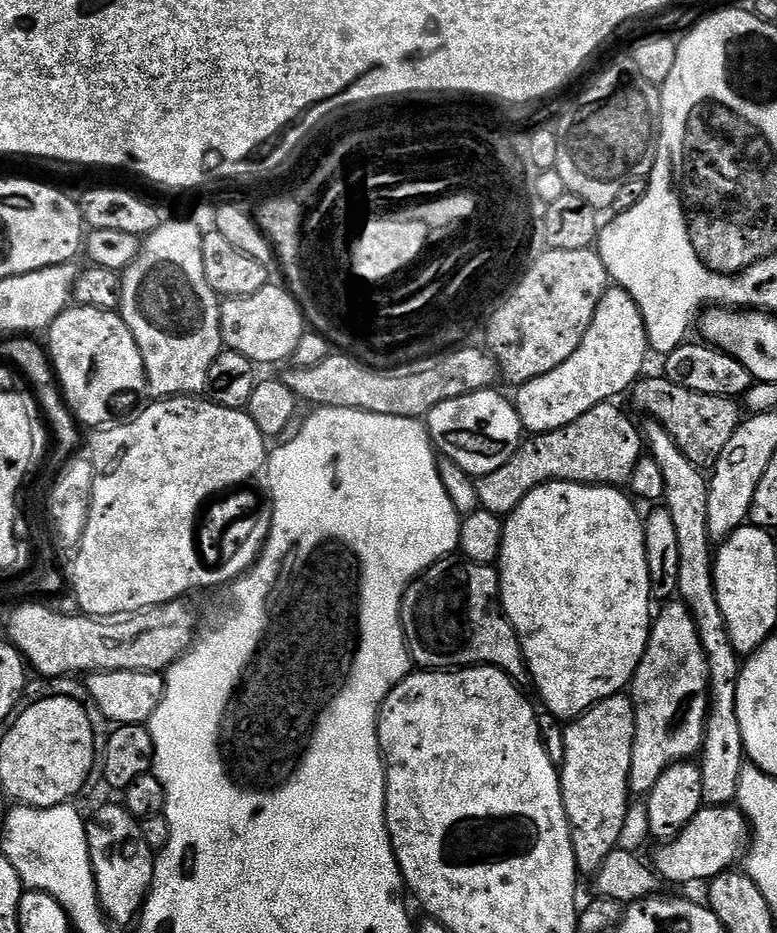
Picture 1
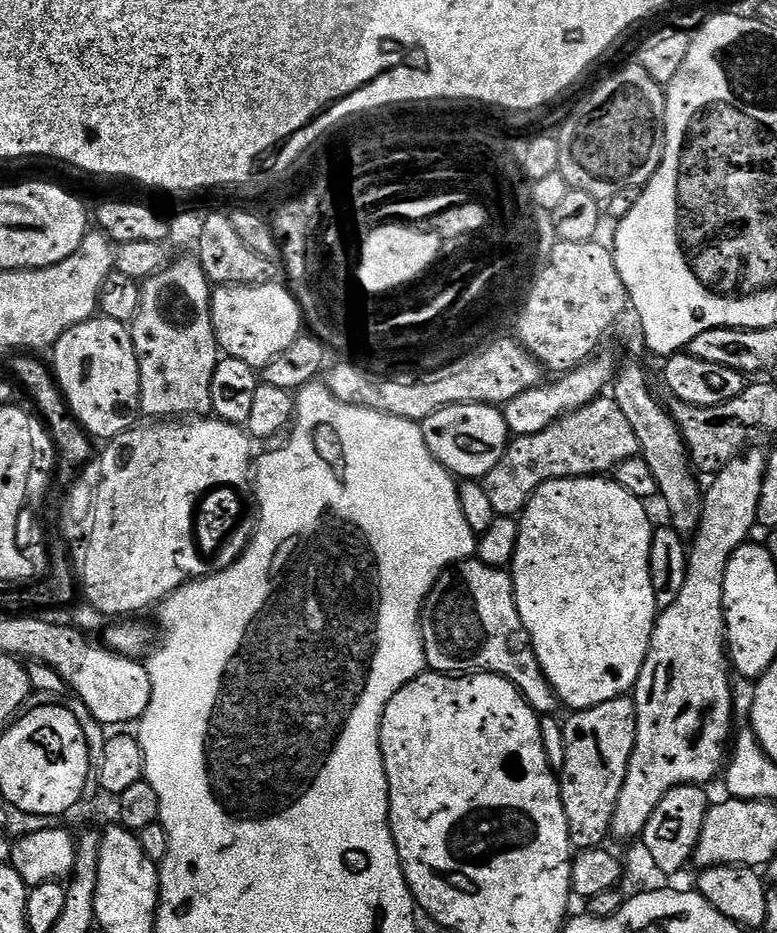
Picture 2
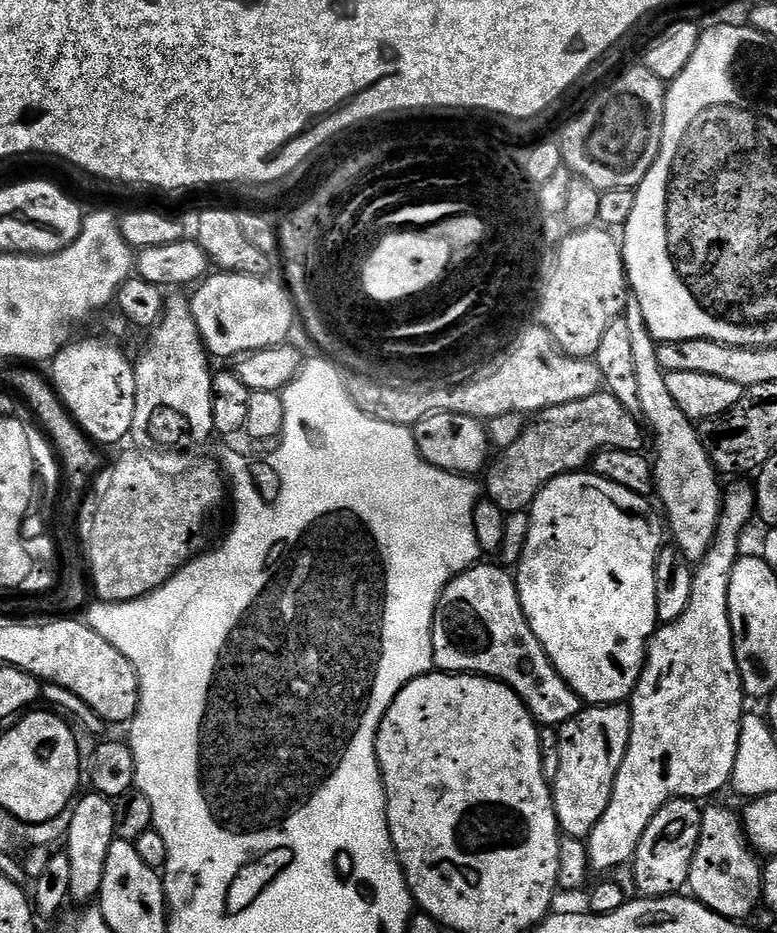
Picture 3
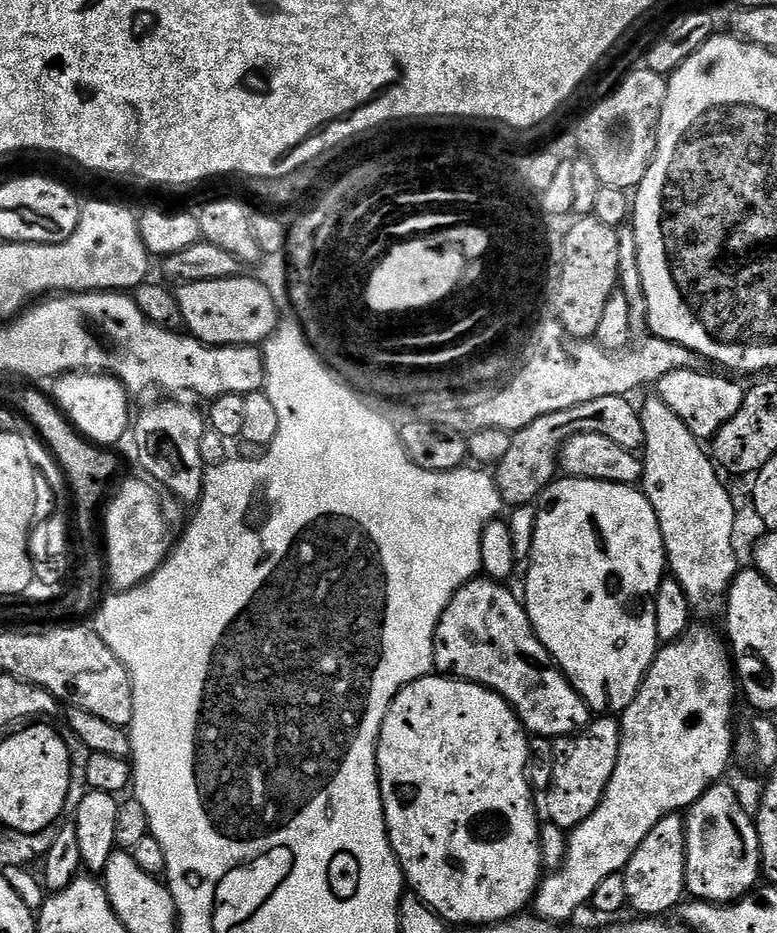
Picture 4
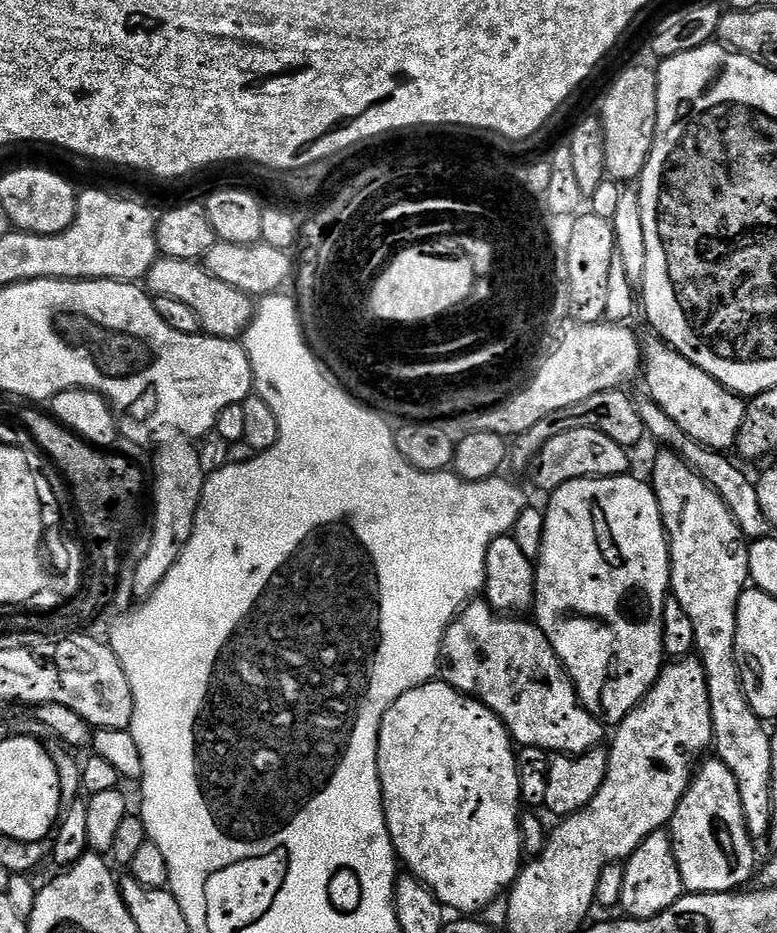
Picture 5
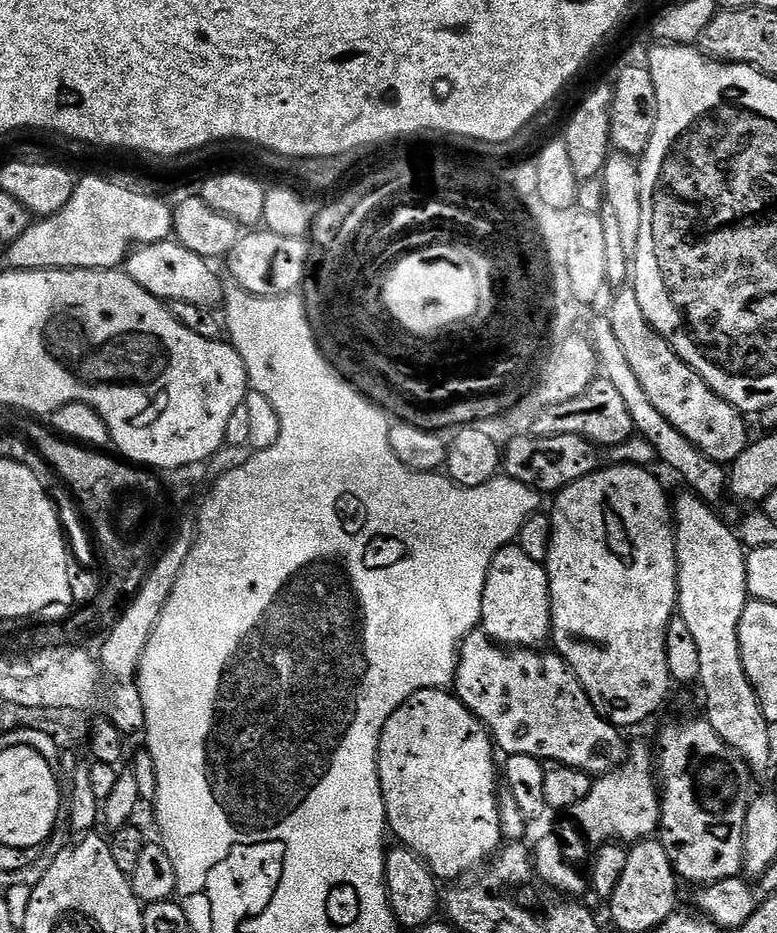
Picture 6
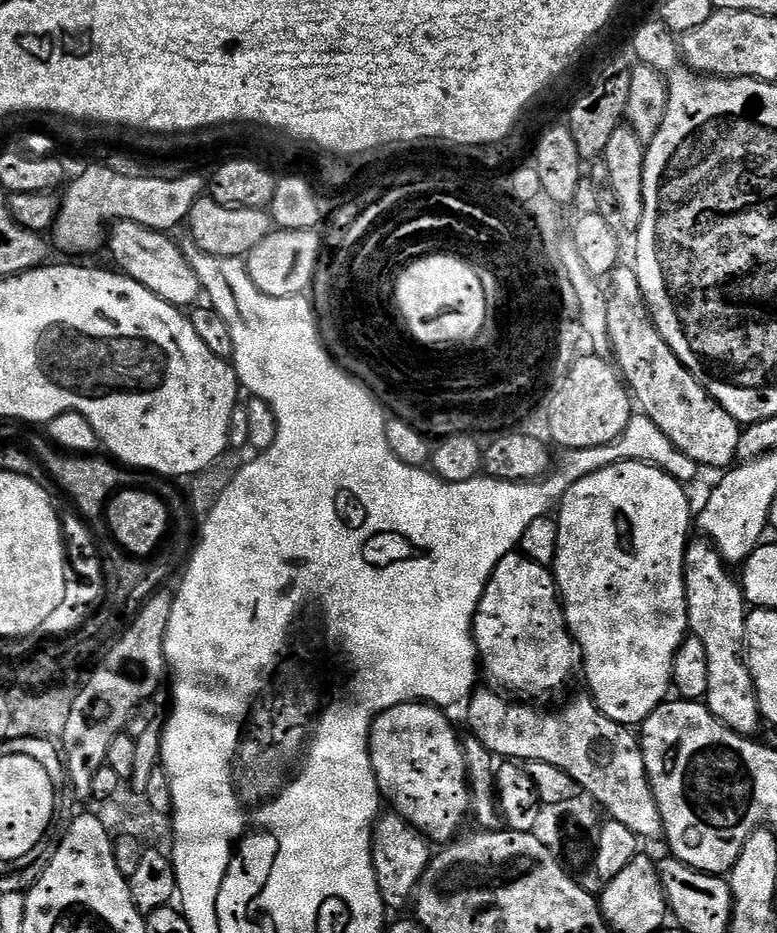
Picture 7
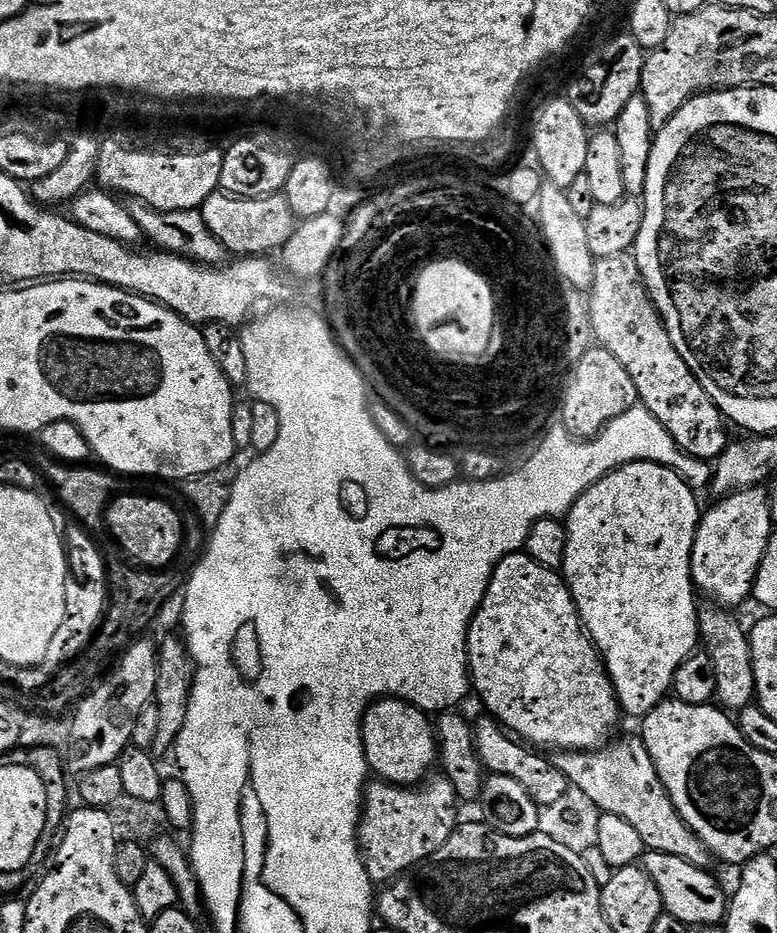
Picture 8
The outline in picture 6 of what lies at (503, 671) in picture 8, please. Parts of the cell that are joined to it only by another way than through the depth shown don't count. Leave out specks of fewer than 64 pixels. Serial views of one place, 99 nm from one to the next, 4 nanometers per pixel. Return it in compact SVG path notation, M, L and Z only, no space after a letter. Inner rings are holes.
M513 542L507 544L502 550L498 550L498 554L494 554L494 562L490 562L490 570L486 574L486 586L482 590L482 614L480 615L480 624L482 625L482 631L495 640L497 644L501 646L507 646L510 648L534 648L539 649L541 646L549 643L552 635L552 599L550 598L550 586L548 585L548 569L544 564L534 562L534 558L529 558L526 554L526 550L522 550L519 543Z

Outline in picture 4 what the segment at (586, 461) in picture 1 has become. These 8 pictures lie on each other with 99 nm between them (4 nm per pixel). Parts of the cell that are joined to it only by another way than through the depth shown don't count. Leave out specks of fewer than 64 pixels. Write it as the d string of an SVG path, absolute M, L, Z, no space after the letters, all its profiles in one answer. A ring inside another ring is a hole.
M626 396L594 398L594 402L582 402L558 414L542 414L542 418L534 418L530 426L514 433L510 450L506 450L502 462L494 468L494 479L505 505L517 508L533 503L557 479L564 443L578 434L606 434L606 438L618 442L618 446L626 446L626 450L639 453L646 442L646 430L642 430L639 407L632 402Z

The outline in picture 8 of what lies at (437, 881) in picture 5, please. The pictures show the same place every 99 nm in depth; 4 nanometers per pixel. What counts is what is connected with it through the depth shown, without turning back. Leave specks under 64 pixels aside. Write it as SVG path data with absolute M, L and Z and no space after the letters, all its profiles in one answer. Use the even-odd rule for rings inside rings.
M385 698L370 704L364 711L360 733L364 739L364 753L369 769L381 781L401 786L415 786L433 771L438 760L436 734L429 713L405 700Z

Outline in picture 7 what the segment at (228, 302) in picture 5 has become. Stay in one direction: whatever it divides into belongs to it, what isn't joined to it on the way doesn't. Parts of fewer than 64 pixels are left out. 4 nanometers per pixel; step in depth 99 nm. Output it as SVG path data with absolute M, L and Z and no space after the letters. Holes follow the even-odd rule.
M117 220L107 233L106 248L107 251L112 251L112 260L117 264L113 265L123 275L146 286L154 294L158 294L158 298L184 310L199 301L196 299L202 296L202 289L198 274L194 274L190 262L184 257L184 248L176 245L172 238L171 235L156 232L138 222Z

